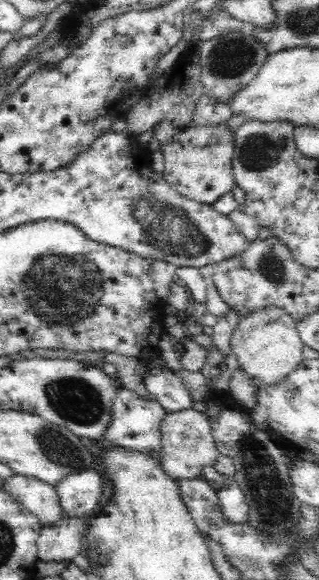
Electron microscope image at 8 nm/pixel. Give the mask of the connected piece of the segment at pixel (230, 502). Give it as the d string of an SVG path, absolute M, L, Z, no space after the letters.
M236 485L217 488L219 515L229 526L245 524L247 521L247 502L243 490Z

